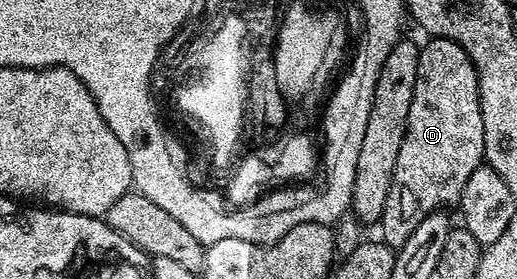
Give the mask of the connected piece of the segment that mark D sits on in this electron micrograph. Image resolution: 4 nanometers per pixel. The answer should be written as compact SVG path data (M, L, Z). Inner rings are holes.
M438 38L427 40L426 44L422 43L420 45L419 74L415 78L415 90L411 98L411 114L407 114L407 130L403 134L403 146L399 146L399 158L395 158L395 170L391 178L391 190L387 194L387 206L383 206L383 214L379 221L380 239L394 250L404 246L407 238L411 238L415 226L419 226L419 222L423 222L423 218L427 218L432 212L448 209L448 204L456 205L463 194L463 186L467 186L467 178L471 178L471 174L475 174L475 170L482 167L485 160L485 127L483 126L483 114L481 113L480 83L477 81L476 66L463 50L463 46L455 41Z

